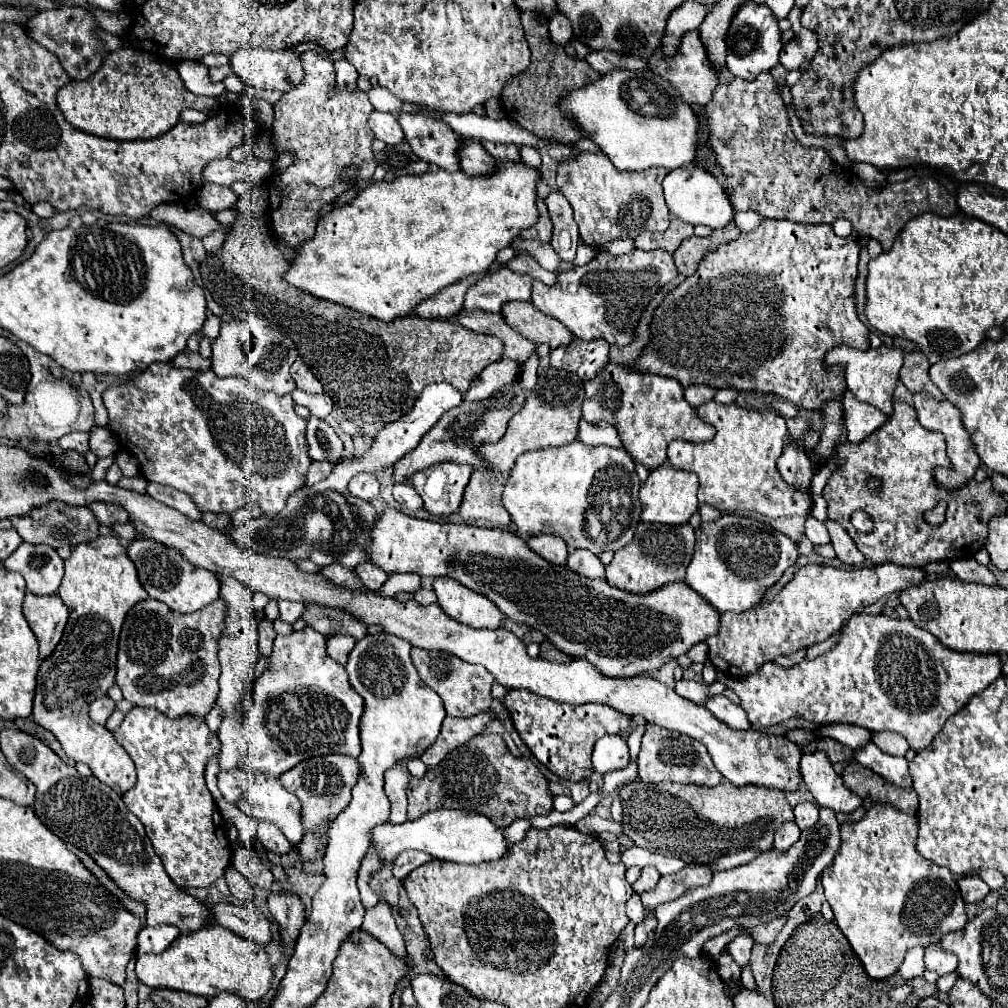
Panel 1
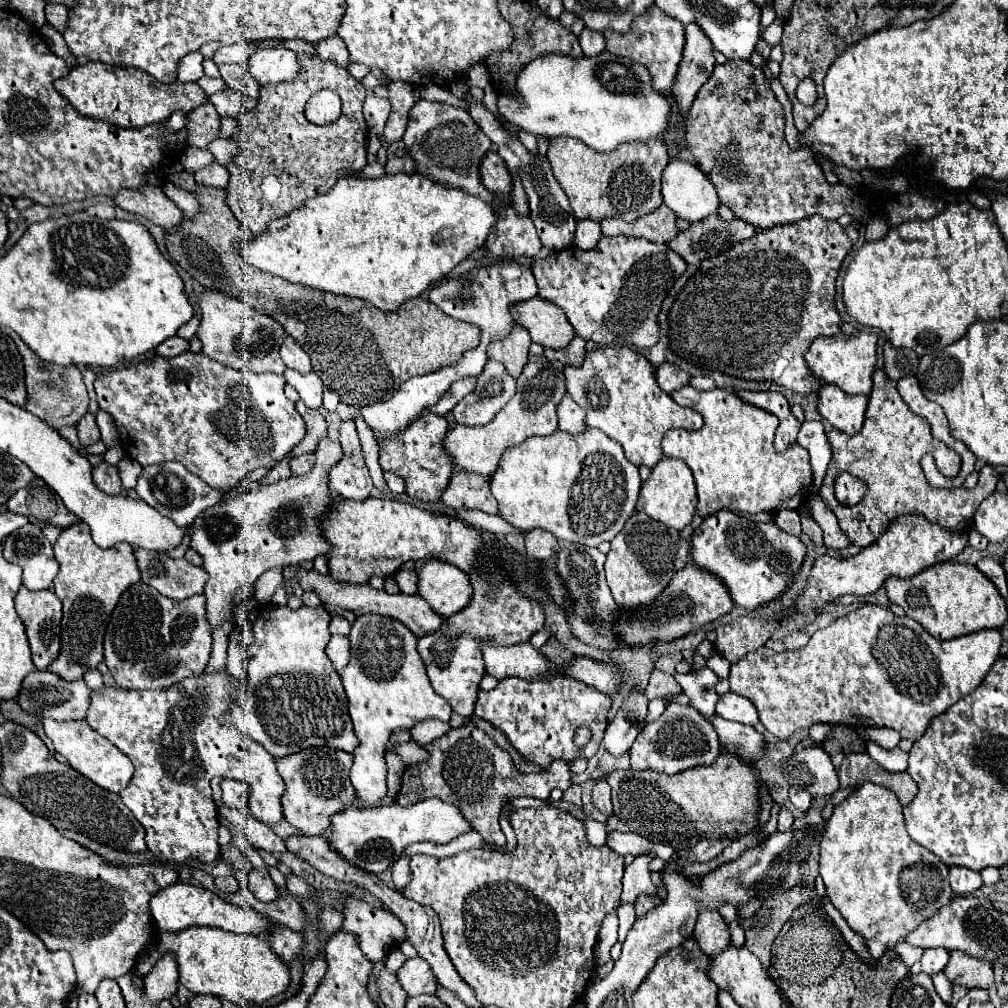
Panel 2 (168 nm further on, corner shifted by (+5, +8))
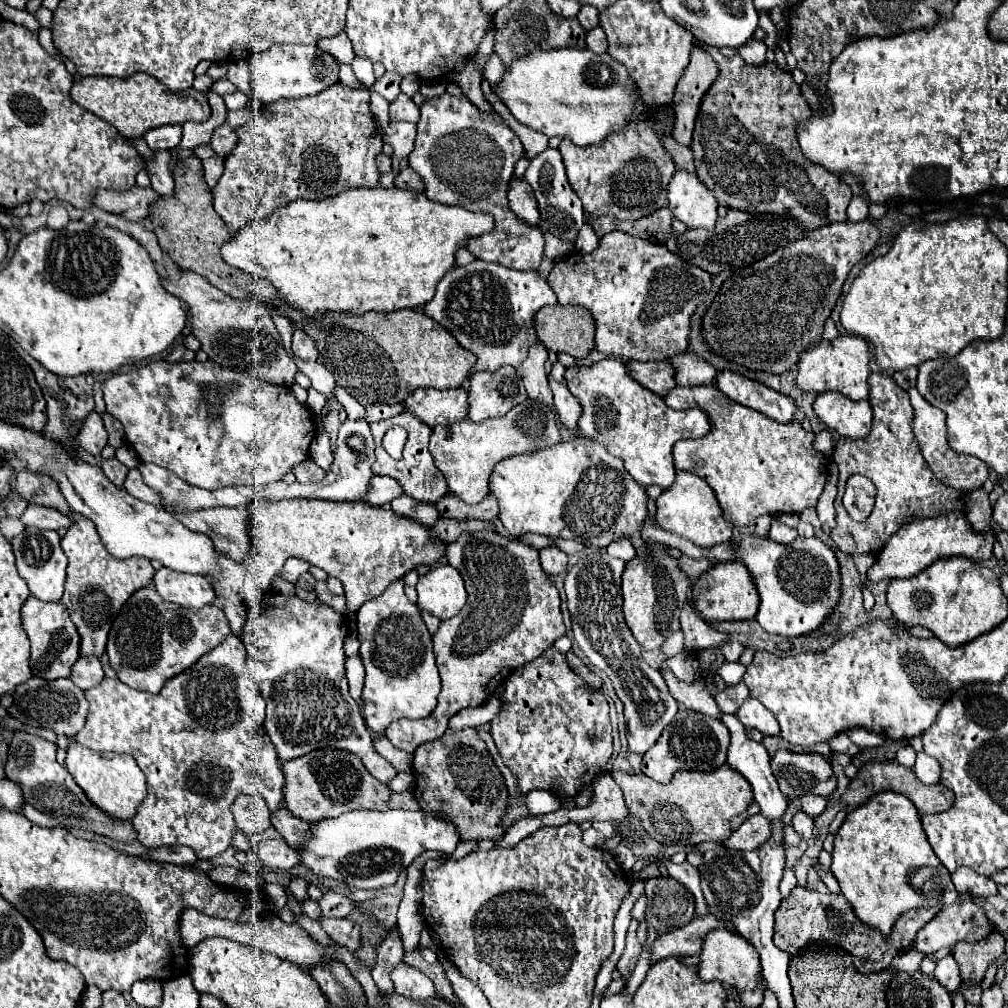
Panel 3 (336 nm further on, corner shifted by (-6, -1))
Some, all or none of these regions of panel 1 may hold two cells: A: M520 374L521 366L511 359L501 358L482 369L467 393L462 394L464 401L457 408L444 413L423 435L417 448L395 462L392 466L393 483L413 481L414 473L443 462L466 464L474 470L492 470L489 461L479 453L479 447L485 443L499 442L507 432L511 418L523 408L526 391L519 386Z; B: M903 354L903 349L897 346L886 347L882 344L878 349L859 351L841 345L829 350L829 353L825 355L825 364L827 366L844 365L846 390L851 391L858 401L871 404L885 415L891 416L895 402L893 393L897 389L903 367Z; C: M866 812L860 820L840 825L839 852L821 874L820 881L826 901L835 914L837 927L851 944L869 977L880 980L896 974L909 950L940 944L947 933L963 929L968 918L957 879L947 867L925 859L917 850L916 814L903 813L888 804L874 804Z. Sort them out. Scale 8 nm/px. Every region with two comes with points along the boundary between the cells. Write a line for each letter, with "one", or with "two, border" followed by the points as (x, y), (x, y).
A: two, border (518, 381), (513, 381), (498, 388), (488, 397), (481, 400), (464, 400)
B: one
C: one

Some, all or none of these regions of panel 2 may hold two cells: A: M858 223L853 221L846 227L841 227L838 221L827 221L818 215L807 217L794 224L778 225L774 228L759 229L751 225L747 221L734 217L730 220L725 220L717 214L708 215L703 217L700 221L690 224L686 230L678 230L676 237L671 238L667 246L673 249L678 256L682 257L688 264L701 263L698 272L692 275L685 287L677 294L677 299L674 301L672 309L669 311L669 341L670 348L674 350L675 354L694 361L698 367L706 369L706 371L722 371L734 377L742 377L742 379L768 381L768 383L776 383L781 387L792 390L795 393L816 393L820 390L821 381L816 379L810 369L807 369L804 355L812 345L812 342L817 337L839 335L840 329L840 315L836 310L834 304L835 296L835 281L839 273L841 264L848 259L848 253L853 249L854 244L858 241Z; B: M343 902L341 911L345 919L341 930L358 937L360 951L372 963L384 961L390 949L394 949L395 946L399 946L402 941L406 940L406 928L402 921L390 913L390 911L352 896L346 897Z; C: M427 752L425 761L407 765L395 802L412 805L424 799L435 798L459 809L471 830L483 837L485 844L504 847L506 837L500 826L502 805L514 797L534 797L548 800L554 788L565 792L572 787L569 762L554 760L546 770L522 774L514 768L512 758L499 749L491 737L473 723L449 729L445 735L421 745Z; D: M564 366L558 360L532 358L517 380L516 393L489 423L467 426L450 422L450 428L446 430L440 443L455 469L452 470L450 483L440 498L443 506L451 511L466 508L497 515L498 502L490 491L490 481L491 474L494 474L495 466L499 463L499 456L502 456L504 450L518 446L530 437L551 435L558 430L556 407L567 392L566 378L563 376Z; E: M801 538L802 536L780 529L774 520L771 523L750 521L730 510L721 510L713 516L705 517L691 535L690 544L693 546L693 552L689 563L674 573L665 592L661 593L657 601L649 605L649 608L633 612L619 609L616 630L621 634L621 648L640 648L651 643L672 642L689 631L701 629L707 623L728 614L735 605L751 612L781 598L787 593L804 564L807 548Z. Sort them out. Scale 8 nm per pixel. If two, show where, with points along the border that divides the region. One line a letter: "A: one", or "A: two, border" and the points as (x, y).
A: two, border (759, 229), (749, 239), (739, 240), (720, 254), (709, 256), (700, 262)
B: one
C: one
D: two, border (455, 468), (473, 473), (490, 476)
E: two, border (690, 561), (710, 570), (725, 585), (731, 600), (735, 604)

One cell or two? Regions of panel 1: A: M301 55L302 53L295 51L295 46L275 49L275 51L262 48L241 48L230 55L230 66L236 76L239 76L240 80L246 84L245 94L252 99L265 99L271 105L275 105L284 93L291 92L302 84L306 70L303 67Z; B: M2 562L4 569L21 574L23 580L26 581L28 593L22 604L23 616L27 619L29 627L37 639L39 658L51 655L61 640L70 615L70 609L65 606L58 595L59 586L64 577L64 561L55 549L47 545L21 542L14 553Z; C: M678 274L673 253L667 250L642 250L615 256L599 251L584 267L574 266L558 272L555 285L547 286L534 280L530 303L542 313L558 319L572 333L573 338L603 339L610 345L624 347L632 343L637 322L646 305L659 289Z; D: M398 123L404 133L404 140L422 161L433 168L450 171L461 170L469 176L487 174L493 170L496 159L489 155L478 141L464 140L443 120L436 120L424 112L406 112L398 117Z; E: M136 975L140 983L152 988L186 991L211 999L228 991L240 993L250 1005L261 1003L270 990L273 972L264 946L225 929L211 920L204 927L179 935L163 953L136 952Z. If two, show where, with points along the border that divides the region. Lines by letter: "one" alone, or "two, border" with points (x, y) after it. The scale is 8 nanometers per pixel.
A: two, border (246, 86), (278, 90), (283, 94)
B: two, border (28, 592), (33, 592), (37, 595), (57, 594)
C: one
D: two, border (463, 139), (457, 149), (460, 169)
E: one

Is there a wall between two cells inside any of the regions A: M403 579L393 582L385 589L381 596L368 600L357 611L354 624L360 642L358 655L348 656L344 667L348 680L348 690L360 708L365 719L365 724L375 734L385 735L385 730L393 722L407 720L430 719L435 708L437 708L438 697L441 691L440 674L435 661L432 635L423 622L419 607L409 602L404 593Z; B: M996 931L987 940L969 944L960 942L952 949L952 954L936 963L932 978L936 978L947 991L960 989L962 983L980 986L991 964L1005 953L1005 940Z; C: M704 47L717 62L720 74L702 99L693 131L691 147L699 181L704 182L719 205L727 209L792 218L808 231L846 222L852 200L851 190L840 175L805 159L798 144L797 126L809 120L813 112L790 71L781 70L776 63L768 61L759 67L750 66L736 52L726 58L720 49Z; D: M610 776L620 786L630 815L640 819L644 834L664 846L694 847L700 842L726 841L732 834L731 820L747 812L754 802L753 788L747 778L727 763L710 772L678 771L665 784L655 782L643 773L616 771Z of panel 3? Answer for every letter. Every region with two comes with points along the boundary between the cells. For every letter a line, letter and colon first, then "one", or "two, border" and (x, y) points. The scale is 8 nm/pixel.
A: two, border (358, 654), (364, 667), (363, 685), (360, 694), (361, 705)
B: two, border (952, 954), (958, 968), (962, 982)
C: one
D: one

